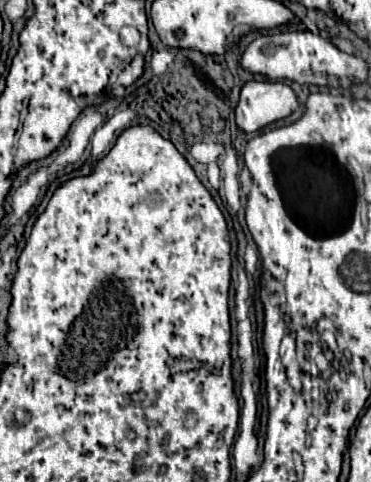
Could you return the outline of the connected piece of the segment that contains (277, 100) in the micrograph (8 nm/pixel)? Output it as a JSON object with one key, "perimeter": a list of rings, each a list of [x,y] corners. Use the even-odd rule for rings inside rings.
{"perimeter":[[[249,80],[241,88],[241,98],[235,108],[235,116],[239,130],[251,134],[275,120],[287,118],[295,110],[297,96],[287,84]]]}

